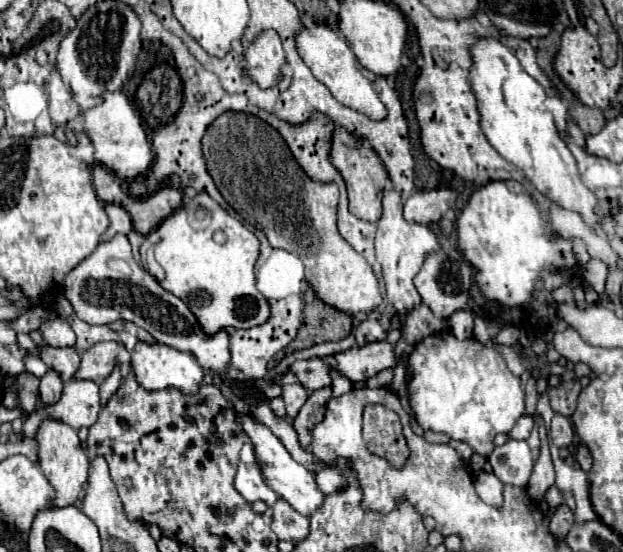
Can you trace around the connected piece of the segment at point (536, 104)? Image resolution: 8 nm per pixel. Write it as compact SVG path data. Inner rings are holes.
M480 39L472 47L472 57L474 67L470 71L470 83L478 99L482 131L490 145L508 163L524 171L542 195L564 209L578 211L586 223L596 225L600 221L594 213L596 199L582 185L576 161L560 137L552 113L542 107L546 101L542 85L520 67L518 59L498 39Z

